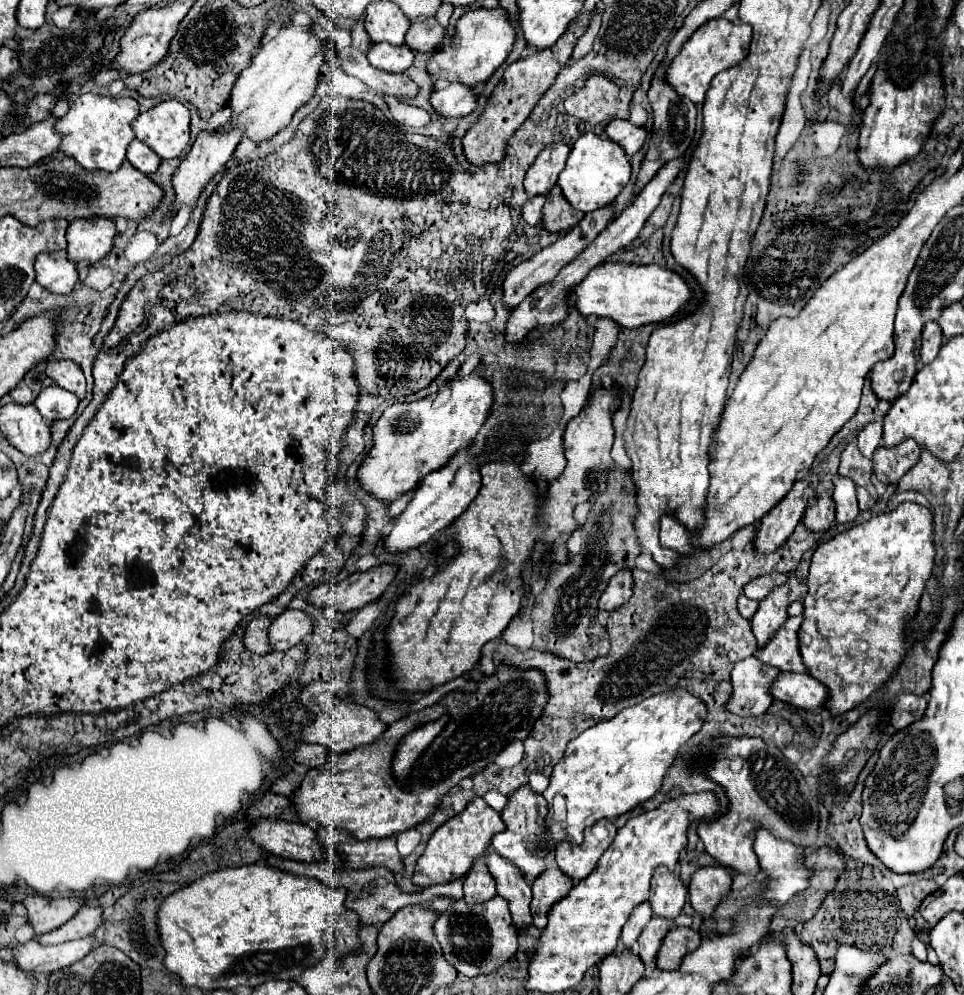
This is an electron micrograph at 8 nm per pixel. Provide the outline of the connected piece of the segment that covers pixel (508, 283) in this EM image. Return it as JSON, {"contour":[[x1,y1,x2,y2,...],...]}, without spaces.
{"contour":[[607,204,607,208,597,208,595,212,587,212,587,214,583,216,583,220,581,220,575,228,571,228,565,236,561,236,557,242,553,242,551,246,547,246,547,248,543,248,541,252,537,252,531,260,513,266,513,268,509,270,505,282,503,282,503,292,505,292,503,300,505,300,505,304,507,304,509,308,515,308,515,306,517,306,527,294,531,294,535,288,539,288,541,284,551,282,551,280,559,274,561,268,565,268,571,260,575,260,575,258,599,236,599,232,603,232,603,230,609,226,613,214,615,214,615,206,613,206,613,204]]}

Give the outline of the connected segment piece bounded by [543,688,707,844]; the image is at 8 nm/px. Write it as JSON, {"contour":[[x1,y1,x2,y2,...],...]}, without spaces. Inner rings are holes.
{"contour":[[671,688,671,692,655,694,641,704,625,708,615,718,581,732,567,744,563,760,553,768,551,784,543,792,549,804,549,814,545,818,549,838,561,842,569,836,579,844,587,826,603,818,613,820,653,798,683,744,701,730,705,716,707,706,701,698,685,688],[555,796,565,800,565,816,555,814]]}

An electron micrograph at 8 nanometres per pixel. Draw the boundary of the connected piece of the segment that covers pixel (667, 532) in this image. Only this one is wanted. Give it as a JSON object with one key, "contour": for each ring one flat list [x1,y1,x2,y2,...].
{"contour":[[673,516,661,518,661,546,673,548,673,550,683,552,683,554,689,552,687,530]]}

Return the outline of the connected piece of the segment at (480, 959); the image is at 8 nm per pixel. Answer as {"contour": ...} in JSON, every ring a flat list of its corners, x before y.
{"contour":[[495,896,473,908,469,908,463,900,455,902,449,912,437,918,435,934,443,954,455,966,455,970,471,978,495,972,517,952,517,930,509,914,509,904,501,896]]}

